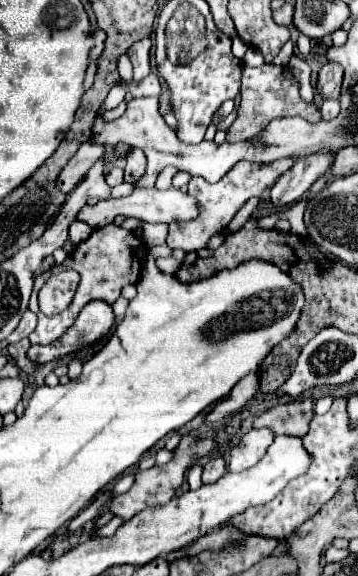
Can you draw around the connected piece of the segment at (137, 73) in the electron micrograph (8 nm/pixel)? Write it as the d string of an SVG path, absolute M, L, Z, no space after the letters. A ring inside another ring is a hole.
M136 42L136 46L132 46L128 50L128 54L134 64L134 80L132 82L140 82L144 76L150 74L150 46L140 46L140 42Z

